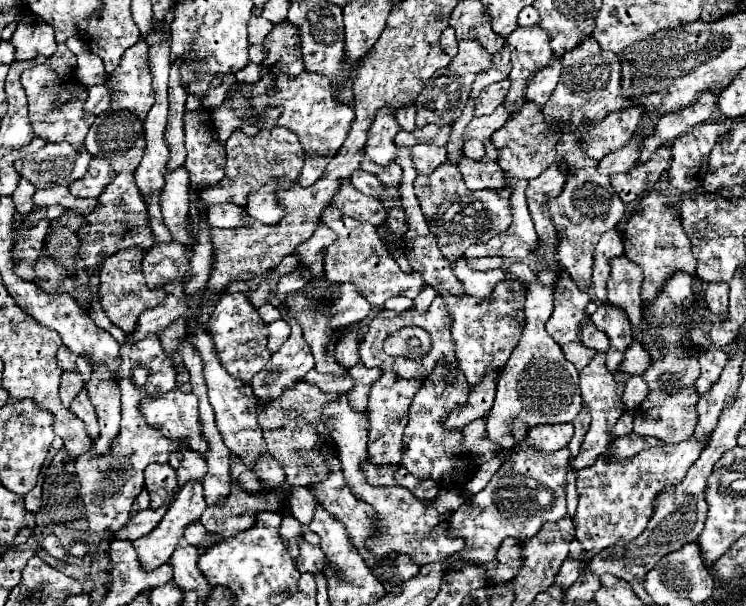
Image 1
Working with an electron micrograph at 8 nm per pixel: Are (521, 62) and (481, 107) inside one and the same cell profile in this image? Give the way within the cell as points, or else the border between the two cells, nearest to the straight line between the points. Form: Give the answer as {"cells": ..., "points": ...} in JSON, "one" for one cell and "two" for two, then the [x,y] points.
{"cells":"two","points":[[503,104],[504,97],[506,97],[506,93],[508,93],[508,91],[510,90],[511,85],[510,80],[508,78]]}

